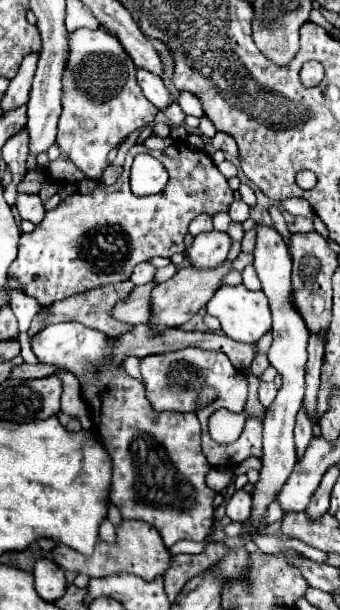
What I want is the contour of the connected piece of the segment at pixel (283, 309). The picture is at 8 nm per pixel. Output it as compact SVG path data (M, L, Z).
M256 224L256 248L254 248L254 268L260 276L262 282L262 292L270 300L270 310L272 310L272 346L268 350L268 358L272 366L278 370L282 376L282 385L278 390L274 404L266 410L264 418L264 456L262 456L262 468L260 468L260 478L254 484L252 492L252 518L244 522L244 532L240 538L252 538L254 532L264 530L264 516L272 500L276 500L280 488L286 484L294 464L296 464L296 452L294 452L294 420L296 414L302 406L304 398L304 366L306 366L306 346L308 346L308 330L300 314L292 306L292 286L290 286L290 272L292 272L292 260L288 254L288 248L278 234L274 226Z

